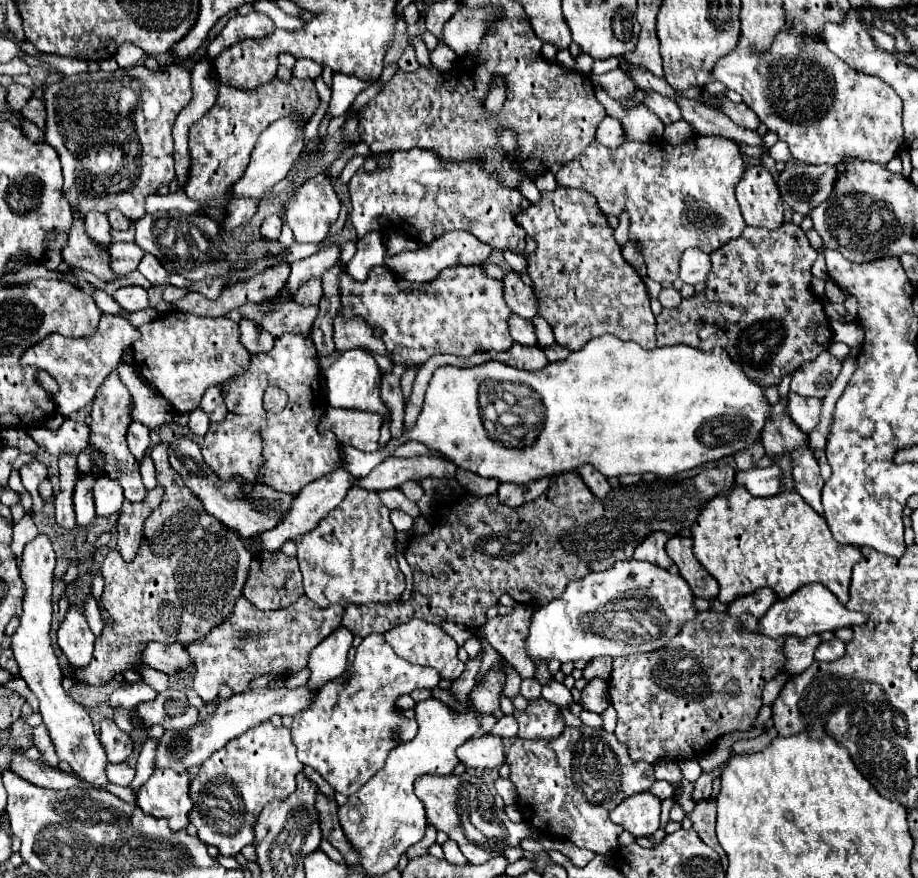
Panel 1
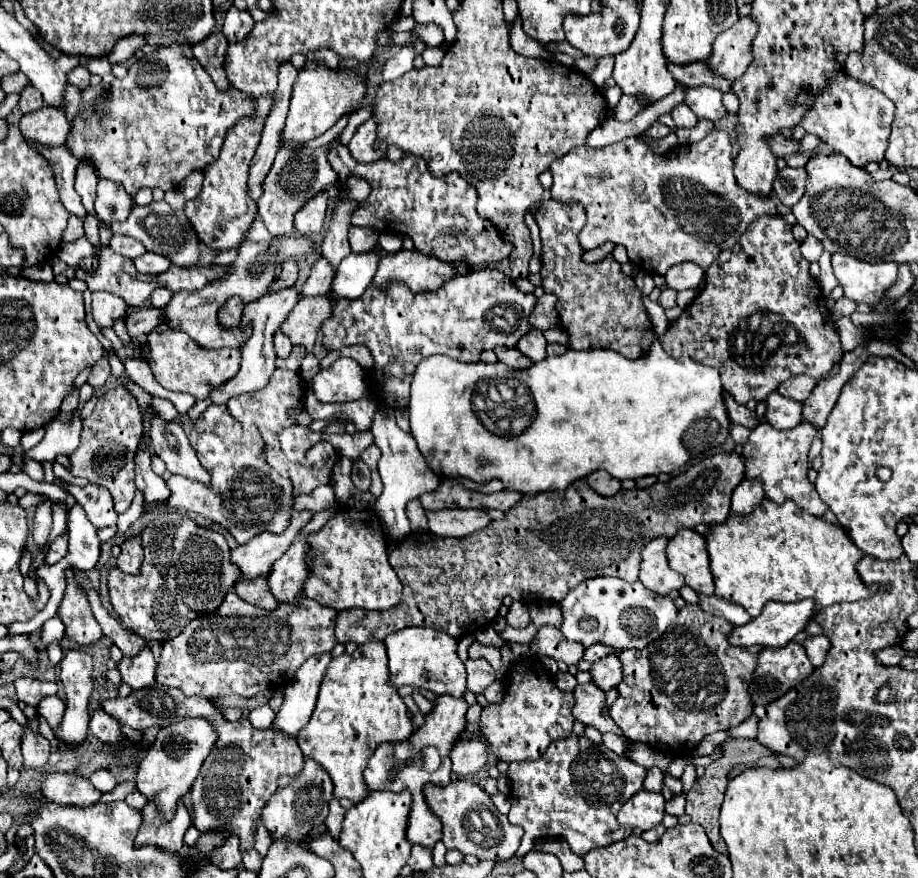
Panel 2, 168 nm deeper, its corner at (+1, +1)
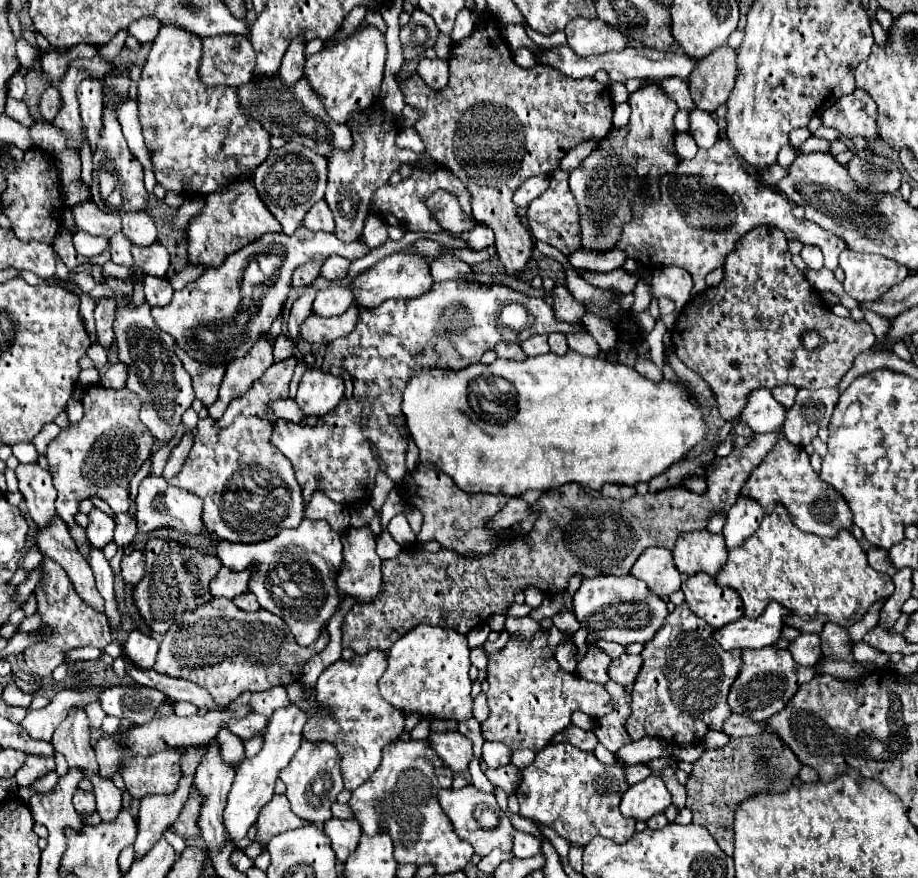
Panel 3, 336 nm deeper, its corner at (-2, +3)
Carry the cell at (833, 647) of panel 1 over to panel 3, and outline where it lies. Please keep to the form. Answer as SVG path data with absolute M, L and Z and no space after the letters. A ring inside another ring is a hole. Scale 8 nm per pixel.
M802 633L798 639L794 639L790 643L788 649L800 665L816 665L822 659L822 649L820 649L820 637L818 635Z

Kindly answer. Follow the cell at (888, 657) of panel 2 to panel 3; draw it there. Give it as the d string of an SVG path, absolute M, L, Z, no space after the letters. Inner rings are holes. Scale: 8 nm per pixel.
M860 641L860 643L854 645L854 659L856 659L856 661L860 659L860 663L872 661L872 663L876 663L878 667L886 667L886 665L890 663L890 655L888 655L888 653L880 651L880 649L864 643L864 641Z

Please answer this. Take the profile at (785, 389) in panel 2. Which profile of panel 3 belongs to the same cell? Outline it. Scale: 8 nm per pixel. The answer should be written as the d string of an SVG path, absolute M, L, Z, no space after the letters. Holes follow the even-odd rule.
M780 385L780 387L776 387L776 389L772 389L772 395L774 395L774 399L778 401L778 403L782 403L786 409L790 409L792 407L792 403L794 403L794 399L796 399L796 391L798 391L798 387L792 387L792 385Z

